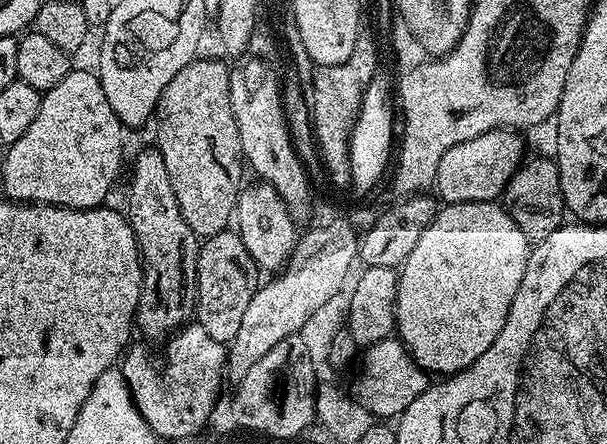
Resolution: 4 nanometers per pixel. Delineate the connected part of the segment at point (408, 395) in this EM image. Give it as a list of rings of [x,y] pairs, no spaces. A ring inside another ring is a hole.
[[[394,336],[386,337],[366,346],[363,357],[363,366],[359,369],[359,386],[353,391],[358,402],[367,409],[367,412],[375,419],[395,419],[399,414],[425,391],[429,384],[429,374],[422,369],[411,353],[403,346],[403,342]]]

